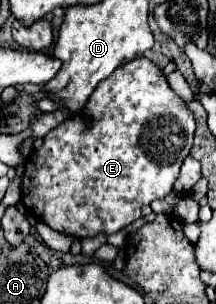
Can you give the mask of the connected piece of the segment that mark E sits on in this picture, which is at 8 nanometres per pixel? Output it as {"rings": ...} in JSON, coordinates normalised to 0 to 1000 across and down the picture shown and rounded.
{"rings":[[[671,184],[625,191],[625,197],[588,204],[579,217],[560,217],[542,237],[523,237],[523,250],[505,250],[505,263],[477,263],[449,283],[449,296],[412,316],[384,368],[347,375],[338,388],[319,388],[292,408],[273,408],[264,421],[245,421],[208,447],[199,480],[125,513],[116,566],[106,566],[106,605],[97,605],[97,664],[116,671],[134,704],[153,704],[171,724],[208,730],[218,743],[236,743],[264,763],[292,763],[292,770],[319,770],[319,776],[356,776],[356,783],[440,776],[458,763],[532,770],[532,763],[569,757],[579,743],[597,743],[606,730],[644,724],[662,678],[690,678],[727,651],[764,651],[801,625],[801,605],[810,605],[810,592],[829,579],[829,553],[838,553],[847,526],[875,513],[875,500],[884,500],[894,434],[903,434],[903,395],[894,395],[894,382],[875,382],[875,362],[847,349],[847,329],[782,289],[773,257],[755,250],[755,230],[736,217],[718,217],[699,197],[681,197]]]}

